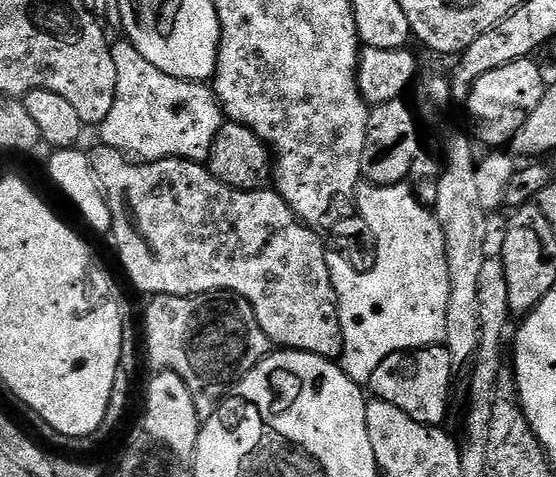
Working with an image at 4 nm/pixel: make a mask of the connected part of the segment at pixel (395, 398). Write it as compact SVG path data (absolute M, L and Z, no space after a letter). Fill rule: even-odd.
M442 345L423 347L417 351L396 351L370 377L366 385L372 399L386 401L394 409L402 409L406 417L414 417L422 425L441 426L448 415L448 398L452 395L452 370L450 353Z

